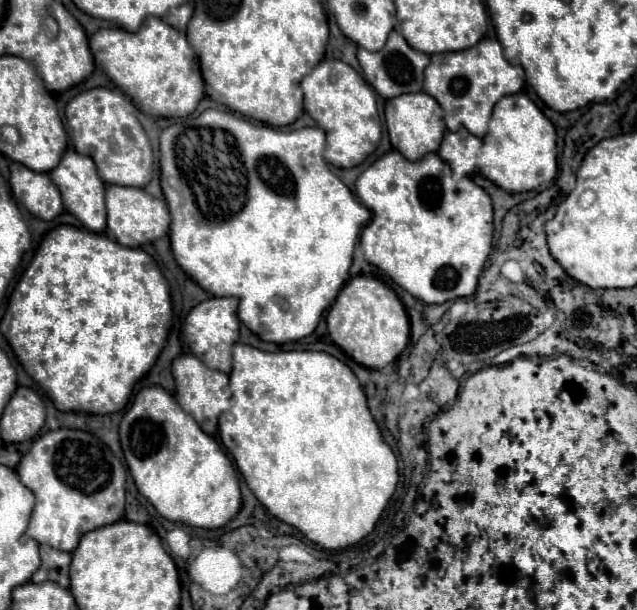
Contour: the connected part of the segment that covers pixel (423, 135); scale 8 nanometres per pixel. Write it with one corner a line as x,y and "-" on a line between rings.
424,91
414,93
414,95
398,95
394,99
388,99
386,109
384,109
384,117
386,117
386,127
390,133
392,147
398,149
402,155
406,155
406,159
410,159
410,161
418,161
418,159
422,159
422,155
438,151
440,141
446,133
442,107
438,107
436,99
426,95

